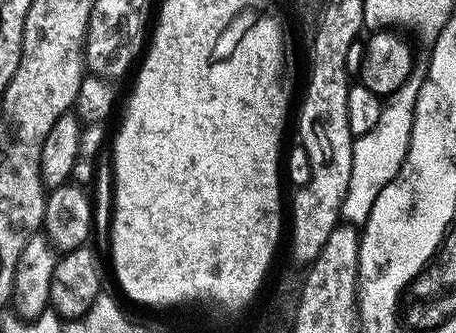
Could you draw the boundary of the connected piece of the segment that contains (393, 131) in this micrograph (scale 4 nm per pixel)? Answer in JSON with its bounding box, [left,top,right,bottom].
[342,74,422,225]

